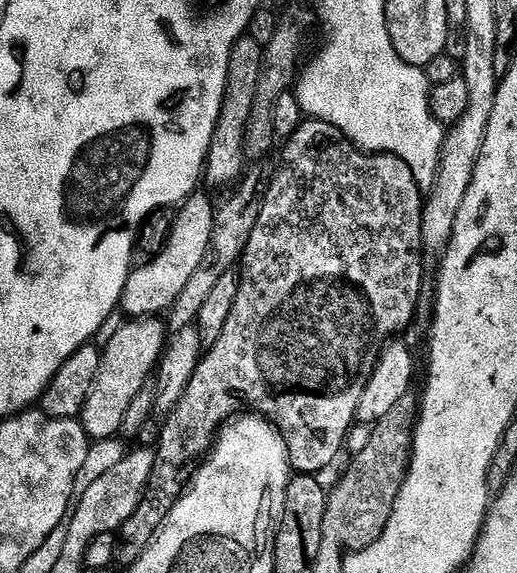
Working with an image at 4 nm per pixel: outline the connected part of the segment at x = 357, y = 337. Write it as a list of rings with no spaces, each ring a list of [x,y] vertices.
[[[313,119],[303,120],[296,135],[288,138],[283,145],[286,146],[282,149],[282,166],[279,167],[274,182],[271,185],[269,182],[265,190],[262,211],[256,219],[256,227],[248,239],[246,251],[242,254],[238,294],[236,303],[232,303],[228,323],[224,323],[224,331],[220,331],[220,339],[216,339],[216,343],[209,346],[208,352],[198,362],[196,371],[178,404],[163,420],[167,421],[162,425],[162,434],[158,437],[158,445],[156,444],[150,489],[158,492],[166,503],[182,496],[184,492],[182,480],[186,477],[186,464],[194,460],[197,462],[203,455],[209,454],[216,440],[216,434],[223,428],[224,423],[245,414],[247,410],[255,411],[257,416],[269,421],[282,434],[286,452],[290,454],[290,467],[295,474],[321,474],[321,469],[328,468],[342,453],[346,432],[349,431],[350,424],[352,426],[355,424],[358,416],[360,395],[364,395],[364,387],[368,387],[368,379],[374,374],[374,367],[378,364],[384,346],[391,339],[397,338],[394,337],[397,333],[402,333],[409,327],[410,320],[418,309],[418,300],[422,297],[424,193],[419,189],[408,163],[404,163],[404,159],[392,156],[391,153],[367,153],[345,140],[336,127]]]

